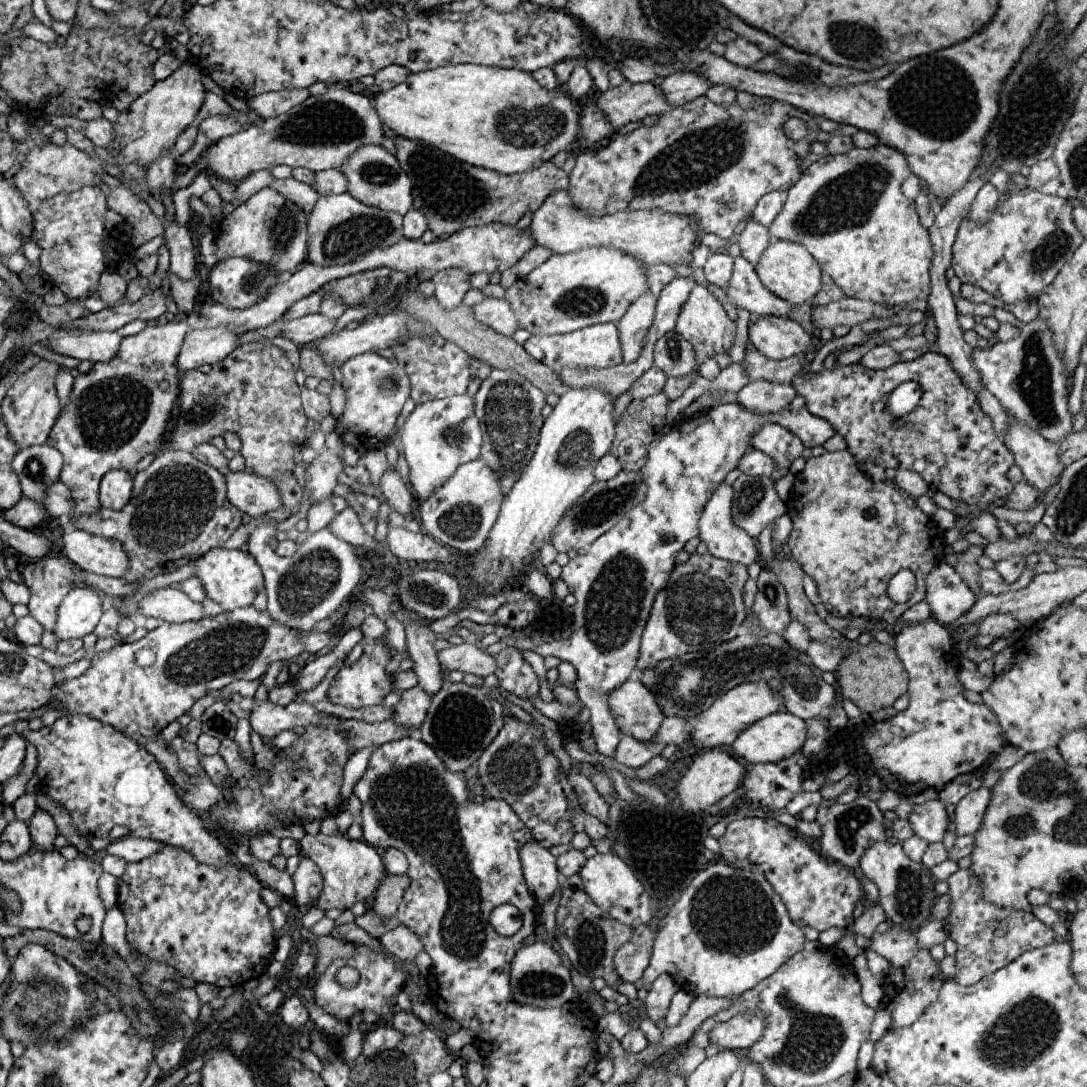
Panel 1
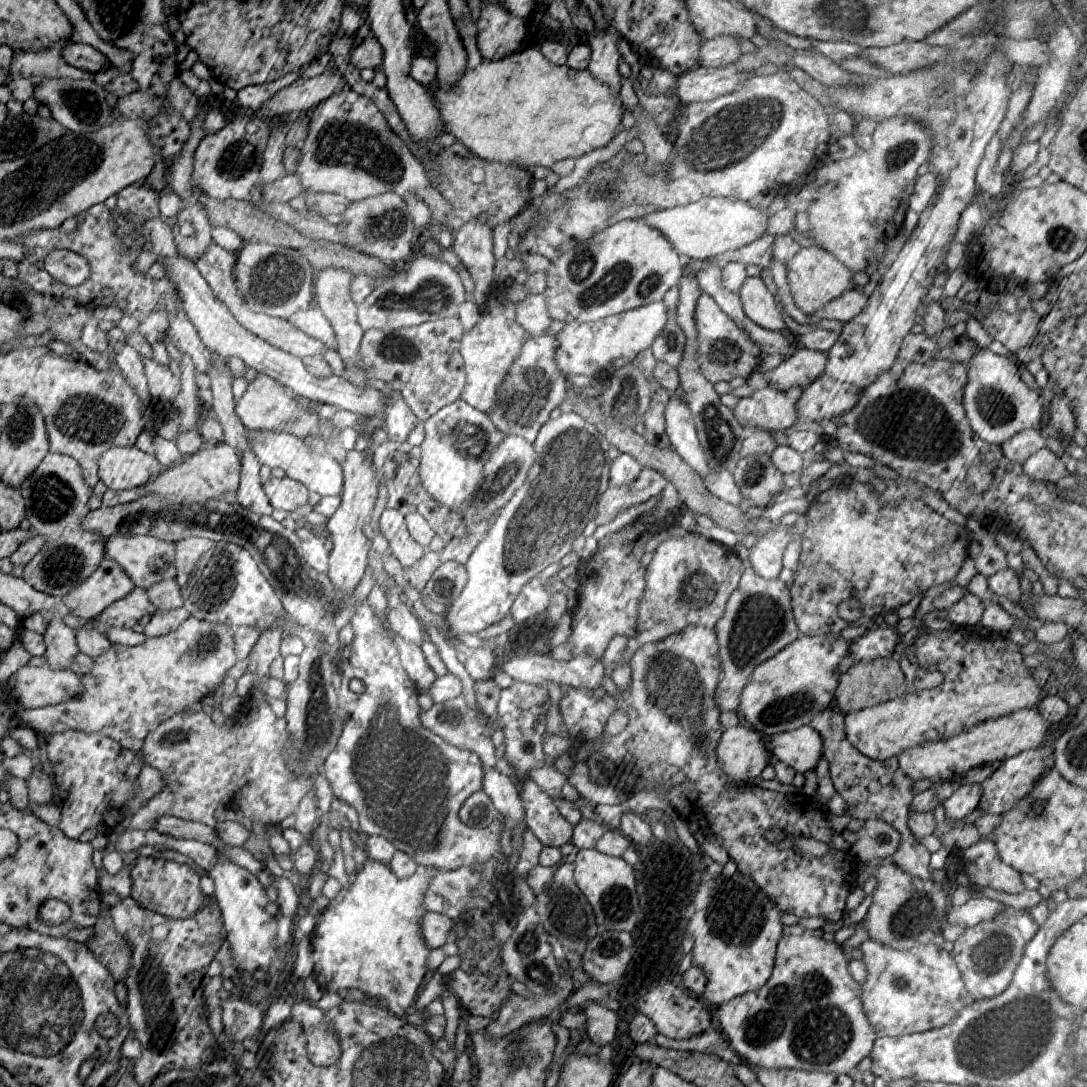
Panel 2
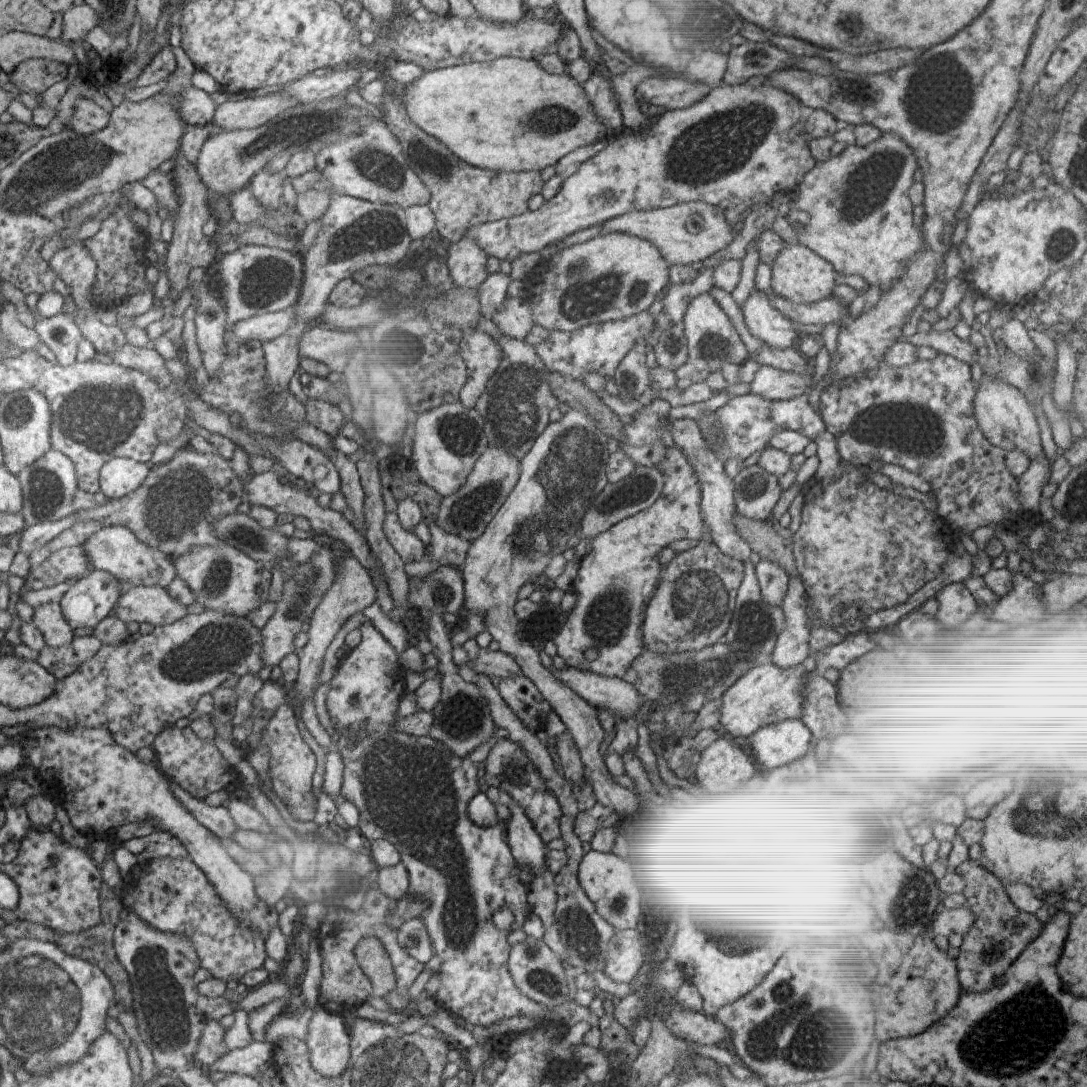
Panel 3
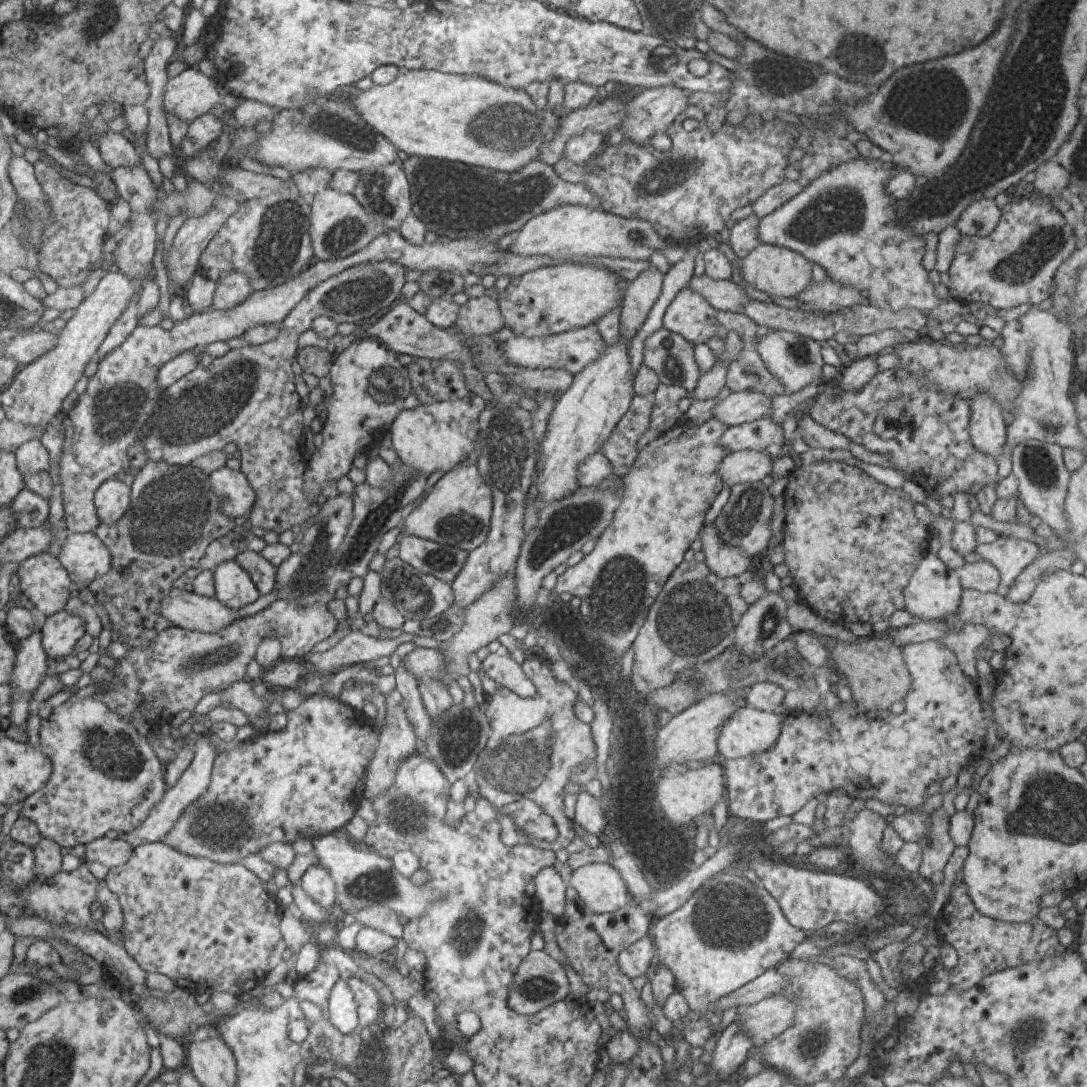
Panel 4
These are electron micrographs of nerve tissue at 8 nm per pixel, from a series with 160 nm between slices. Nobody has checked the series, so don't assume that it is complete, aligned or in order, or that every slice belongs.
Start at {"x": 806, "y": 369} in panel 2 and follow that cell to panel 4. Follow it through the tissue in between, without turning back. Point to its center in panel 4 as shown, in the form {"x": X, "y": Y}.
{"x": 737, "y": 409}

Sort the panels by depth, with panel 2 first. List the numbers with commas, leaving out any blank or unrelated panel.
2, 3, 1, 4

